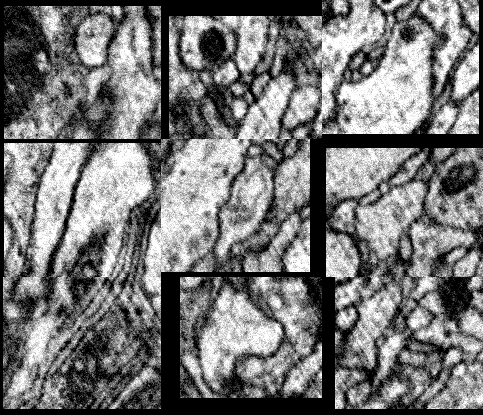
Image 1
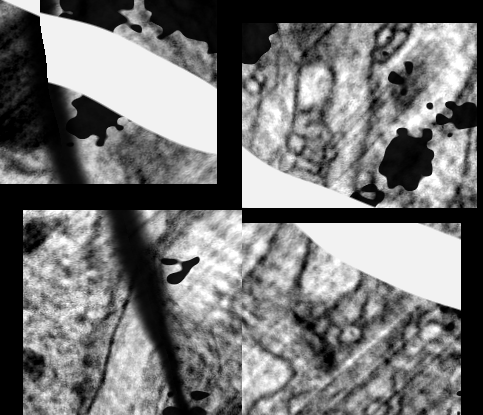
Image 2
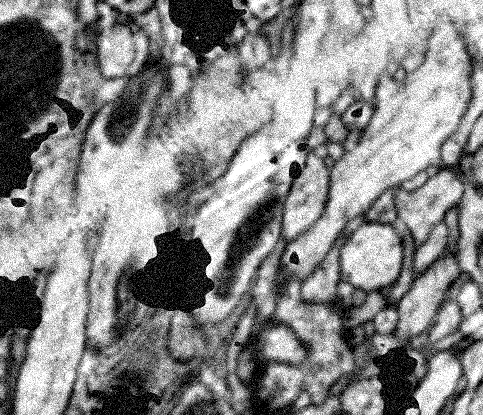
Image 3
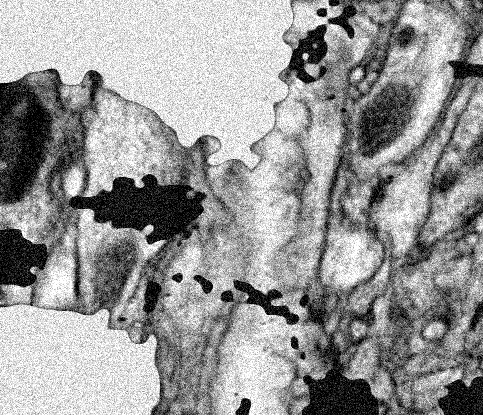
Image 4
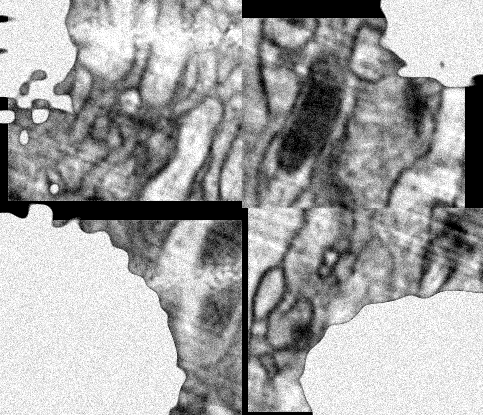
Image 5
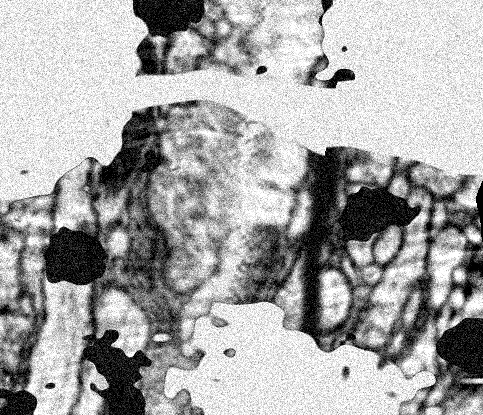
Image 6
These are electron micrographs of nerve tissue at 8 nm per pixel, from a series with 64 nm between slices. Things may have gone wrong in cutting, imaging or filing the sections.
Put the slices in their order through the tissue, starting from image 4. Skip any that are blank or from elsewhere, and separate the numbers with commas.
4, 2, 1, 3, 5, 6

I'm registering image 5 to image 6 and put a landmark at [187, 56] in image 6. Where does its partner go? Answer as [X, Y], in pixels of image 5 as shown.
[370, 57]

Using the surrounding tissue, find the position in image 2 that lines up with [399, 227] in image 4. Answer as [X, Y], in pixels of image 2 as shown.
[436, 187]

